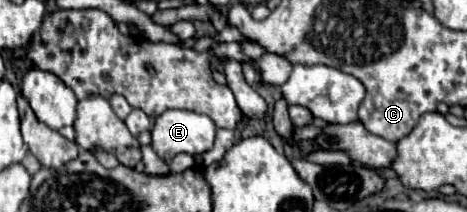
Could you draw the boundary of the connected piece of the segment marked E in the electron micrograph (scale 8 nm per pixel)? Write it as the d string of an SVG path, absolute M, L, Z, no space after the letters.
M165 111L155 119L151 147L165 161L171 161L177 153L195 157L213 147L215 129L215 123L203 113Z

